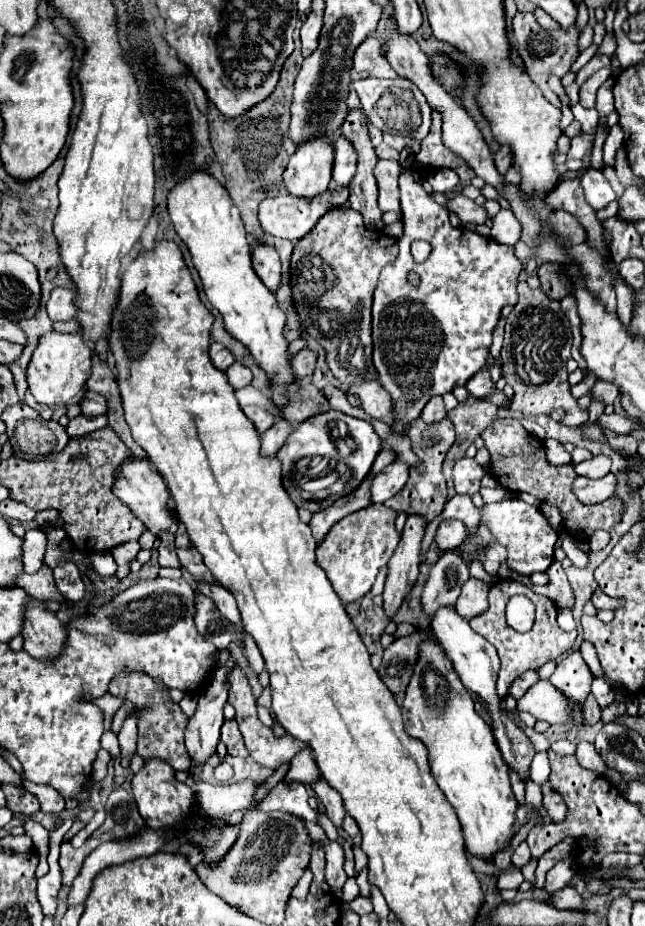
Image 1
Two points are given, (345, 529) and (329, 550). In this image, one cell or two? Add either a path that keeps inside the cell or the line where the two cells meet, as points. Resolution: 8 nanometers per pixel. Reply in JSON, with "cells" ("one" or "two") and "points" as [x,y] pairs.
{"cells":"one","points":[[337,540]]}

